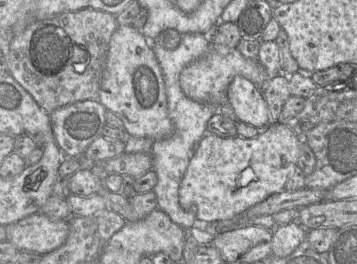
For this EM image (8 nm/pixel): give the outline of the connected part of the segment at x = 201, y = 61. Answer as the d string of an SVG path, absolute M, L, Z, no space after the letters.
M210 42L208 52L188 64L182 70L179 82L182 91L187 97L200 103L219 107L228 102L228 87L237 75L250 80L262 92L264 91L265 82L269 79L269 74L258 60L243 56L238 48L229 49L225 46L212 44Z

